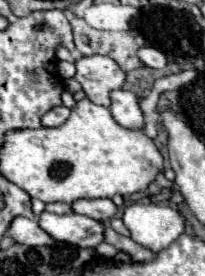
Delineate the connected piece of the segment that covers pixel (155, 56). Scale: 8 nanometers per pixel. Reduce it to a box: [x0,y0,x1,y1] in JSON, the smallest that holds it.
[138,45,166,69]

